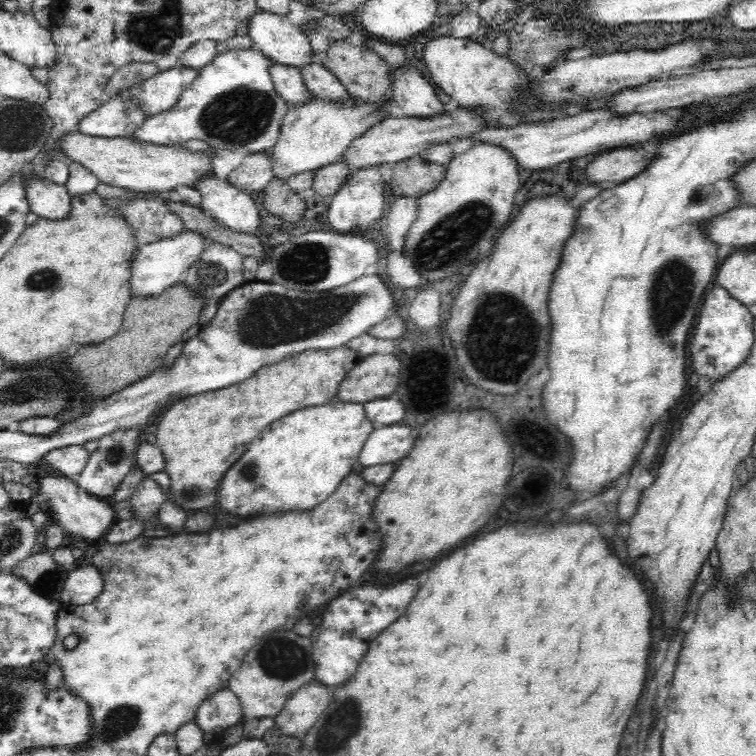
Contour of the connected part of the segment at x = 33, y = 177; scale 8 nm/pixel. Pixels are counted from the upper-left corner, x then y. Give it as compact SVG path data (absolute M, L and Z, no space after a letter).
M27 165L27 169L20 172L29 172L24 180L25 197L29 210L42 219L62 220L70 214L70 195L66 187L56 184L50 179L36 175Z

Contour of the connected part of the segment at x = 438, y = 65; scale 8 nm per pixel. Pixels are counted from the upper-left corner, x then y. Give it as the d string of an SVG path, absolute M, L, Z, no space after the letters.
M440 35L429 40L422 47L422 52L433 84L438 91L450 96L456 106L480 110L490 122L500 126L520 124L520 118L516 118L516 114L510 110L514 110L512 104L522 92L520 88L526 88L528 80L534 80L520 70L520 65L510 63L505 56L496 55L475 39L457 38L453 35Z

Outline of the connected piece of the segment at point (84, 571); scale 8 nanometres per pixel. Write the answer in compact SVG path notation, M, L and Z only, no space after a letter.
M93 565L70 569L61 594L64 605L82 605L94 602L103 591L102 575Z

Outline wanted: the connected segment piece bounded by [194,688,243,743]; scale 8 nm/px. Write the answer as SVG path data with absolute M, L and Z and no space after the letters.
M228 688L215 692L200 703L194 723L202 731L203 742L208 743L213 735L234 726L242 715L243 708L238 697Z

